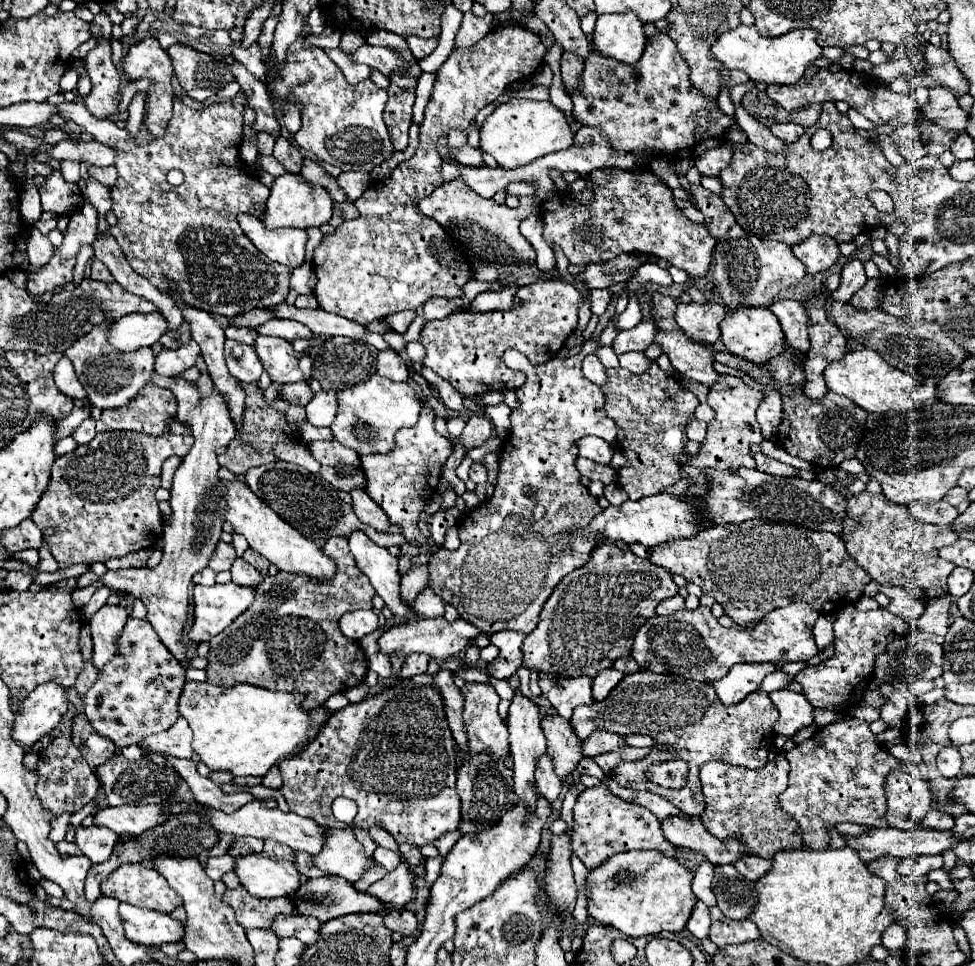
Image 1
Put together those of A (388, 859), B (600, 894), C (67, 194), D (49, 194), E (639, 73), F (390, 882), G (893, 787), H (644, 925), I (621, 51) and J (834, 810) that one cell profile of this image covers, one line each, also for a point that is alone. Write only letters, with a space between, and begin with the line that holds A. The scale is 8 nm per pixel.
A
B H
C D
E
F
G
I
J

